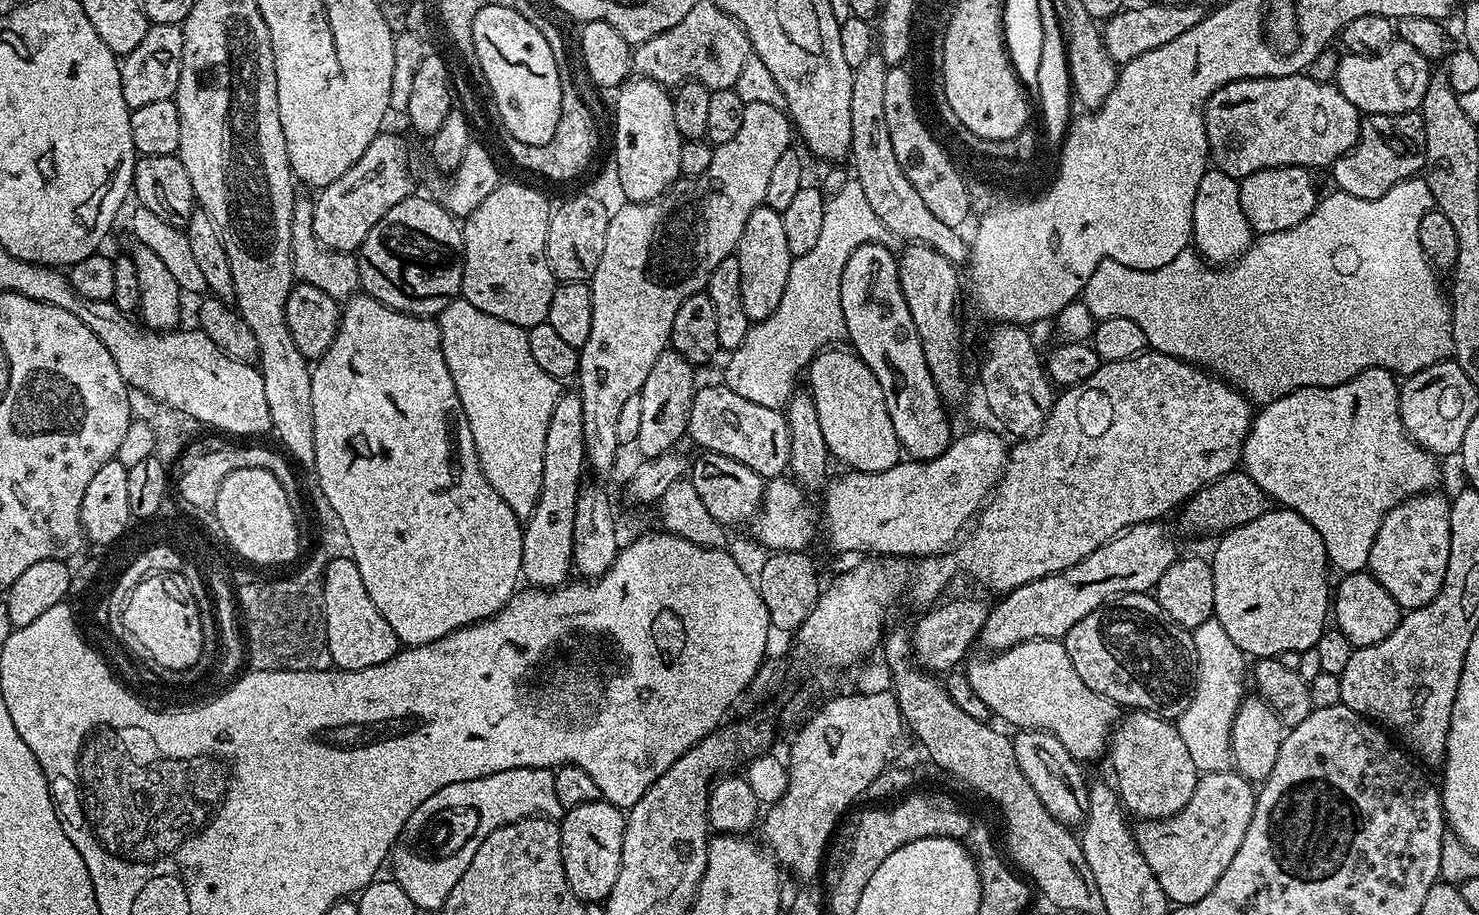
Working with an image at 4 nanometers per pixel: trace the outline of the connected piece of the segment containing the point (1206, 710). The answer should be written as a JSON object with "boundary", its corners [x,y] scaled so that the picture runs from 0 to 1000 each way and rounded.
{"boundary":[[[821,675],[805,687],[805,692],[809,716],[809,749],[805,772],[799,776],[794,790],[796,802],[799,802],[799,811],[807,832],[809,845],[829,844],[834,838],[833,795],[838,769],[842,764],[842,718],[839,708],[834,706],[826,680]]]}

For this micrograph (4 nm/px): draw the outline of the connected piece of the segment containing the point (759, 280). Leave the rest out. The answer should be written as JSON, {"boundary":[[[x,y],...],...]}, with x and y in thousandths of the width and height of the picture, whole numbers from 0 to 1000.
{"boundary":[[[519,225],[511,227],[504,243],[504,251],[502,251],[502,260],[496,278],[499,282],[499,295],[502,295],[502,339],[504,339],[506,352],[517,350],[523,343],[526,339],[526,330],[529,330],[531,304],[534,304],[537,283],[534,269],[531,269],[531,251],[527,233]]]}

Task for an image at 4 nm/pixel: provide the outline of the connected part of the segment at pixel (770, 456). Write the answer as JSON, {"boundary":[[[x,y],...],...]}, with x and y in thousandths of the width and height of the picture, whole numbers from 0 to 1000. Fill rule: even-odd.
{"boundary":[[[487,417],[471,423],[465,445],[465,480],[471,485],[471,491],[491,496],[507,509],[510,518],[516,520],[517,526],[524,525],[533,515],[534,470],[532,454],[527,446],[513,444],[494,426]]]}

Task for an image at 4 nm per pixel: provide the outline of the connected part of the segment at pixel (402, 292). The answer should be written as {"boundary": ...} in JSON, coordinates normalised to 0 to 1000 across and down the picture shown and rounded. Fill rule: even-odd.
{"boundary":[[[275,214],[247,256],[241,280],[242,310],[267,341],[295,348],[312,319],[314,255],[309,237],[297,217]]]}

